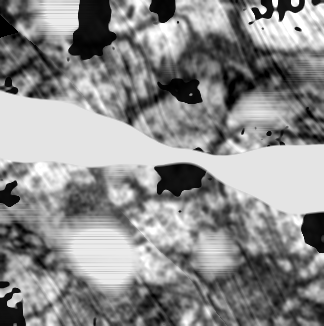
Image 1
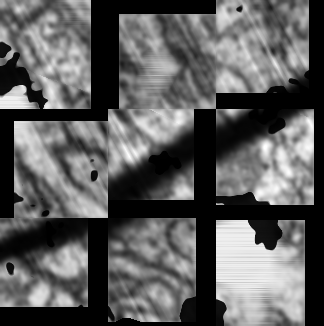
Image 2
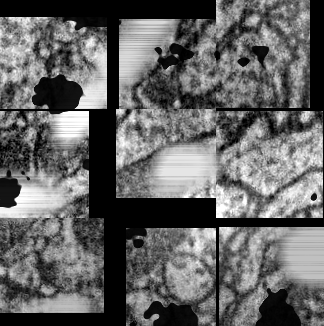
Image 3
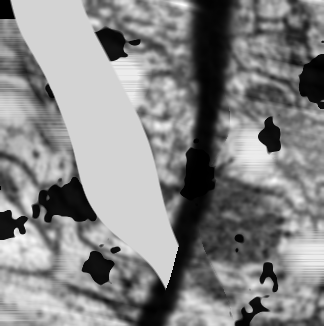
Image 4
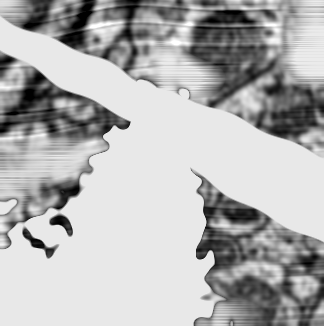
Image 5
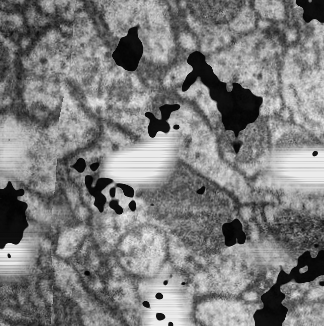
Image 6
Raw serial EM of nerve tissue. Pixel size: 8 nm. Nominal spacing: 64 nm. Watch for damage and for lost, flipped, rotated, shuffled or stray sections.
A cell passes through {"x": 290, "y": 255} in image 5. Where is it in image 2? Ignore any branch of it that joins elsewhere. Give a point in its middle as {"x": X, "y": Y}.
{"x": 255, "y": 49}

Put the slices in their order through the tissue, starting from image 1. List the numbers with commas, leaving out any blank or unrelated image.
1, 4, 5, 2, 3, 6

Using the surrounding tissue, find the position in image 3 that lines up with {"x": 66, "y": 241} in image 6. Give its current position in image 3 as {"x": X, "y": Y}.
{"x": 248, "y": 277}

